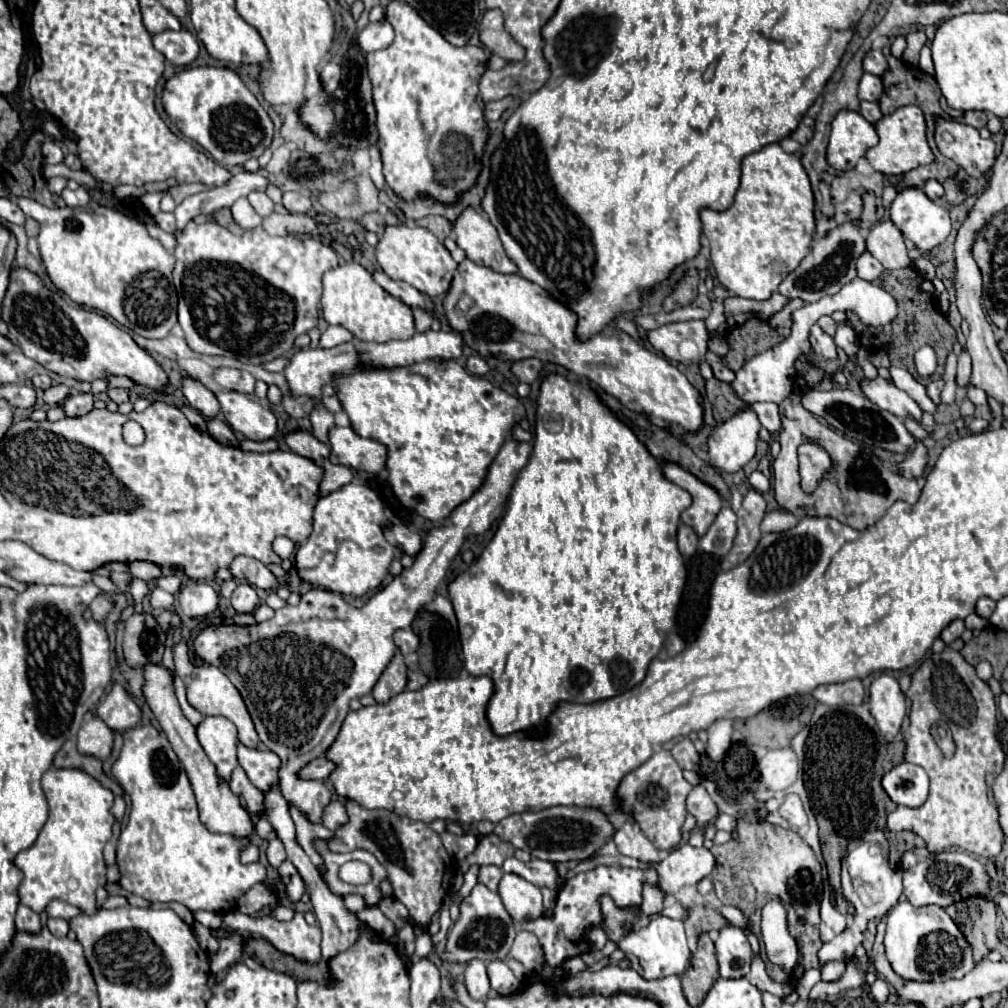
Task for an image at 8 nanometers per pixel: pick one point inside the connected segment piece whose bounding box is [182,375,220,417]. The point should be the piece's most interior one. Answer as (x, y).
(201, 398)

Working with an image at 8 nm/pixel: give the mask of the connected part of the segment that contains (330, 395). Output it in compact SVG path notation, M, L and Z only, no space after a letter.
M324 385L324 389L322 389L322 405L332 413L342 411L342 405L340 405L340 399L338 399L338 389L334 385Z

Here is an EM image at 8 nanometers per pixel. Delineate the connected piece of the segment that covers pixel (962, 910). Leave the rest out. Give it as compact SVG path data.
M976 897L960 901L950 905L946 913L956 921L958 929L972 945L976 963L984 961L984 957L998 947L998 915L990 899Z

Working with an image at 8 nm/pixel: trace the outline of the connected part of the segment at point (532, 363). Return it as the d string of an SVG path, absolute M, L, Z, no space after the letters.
M522 359L512 365L512 373L524 383L536 381L540 377L542 369L544 369L544 363L540 359Z

